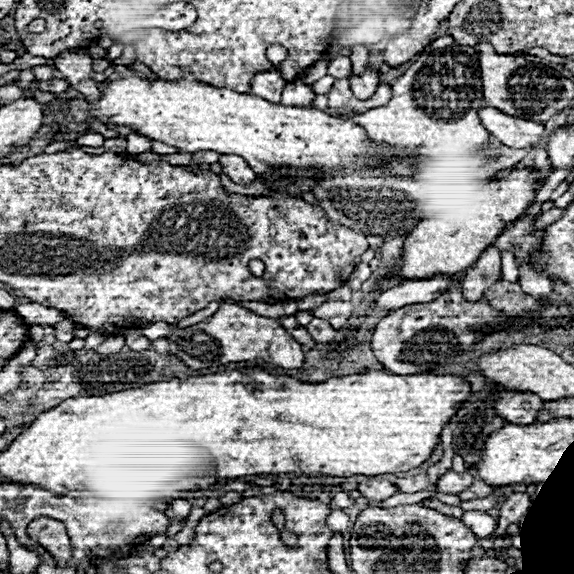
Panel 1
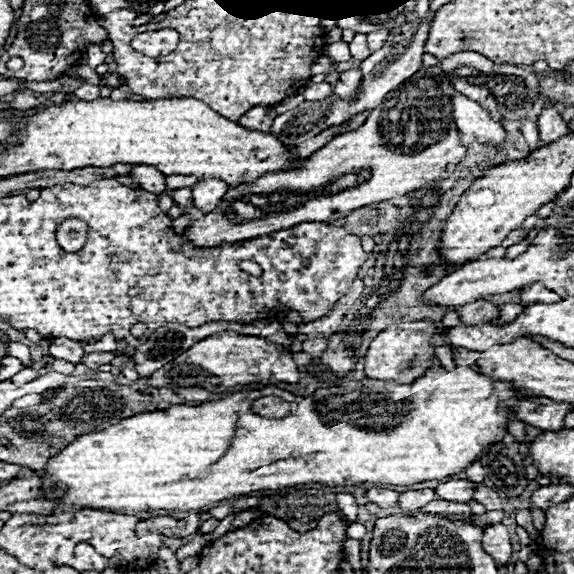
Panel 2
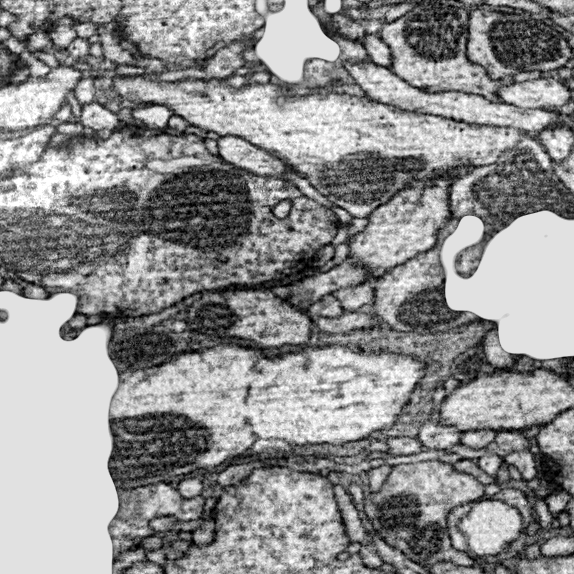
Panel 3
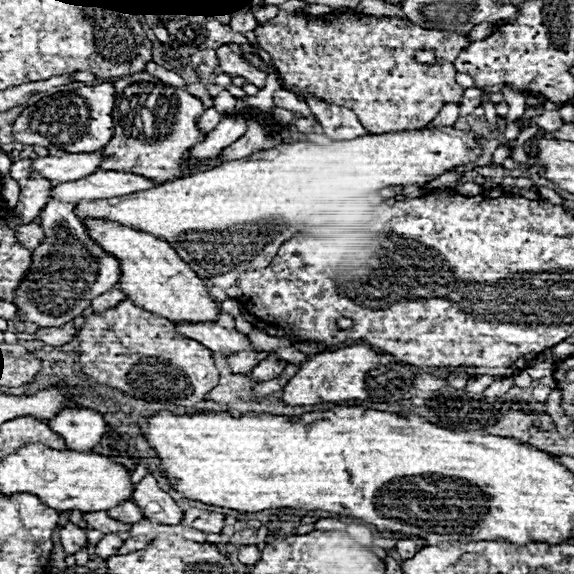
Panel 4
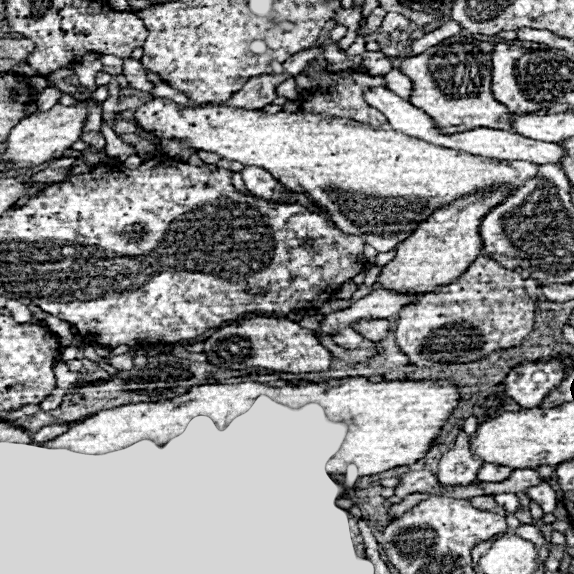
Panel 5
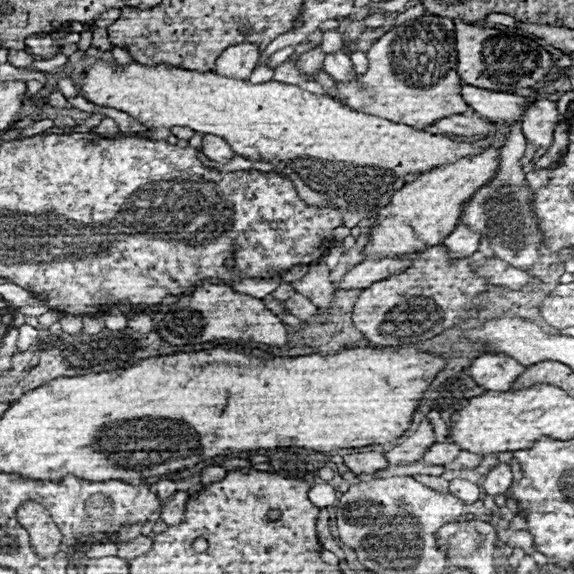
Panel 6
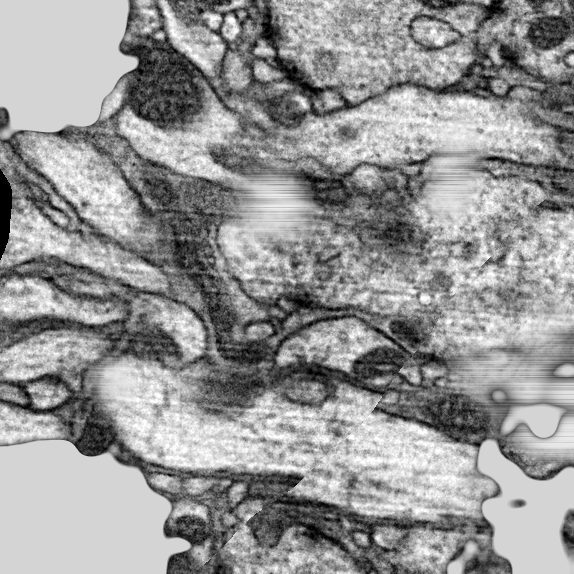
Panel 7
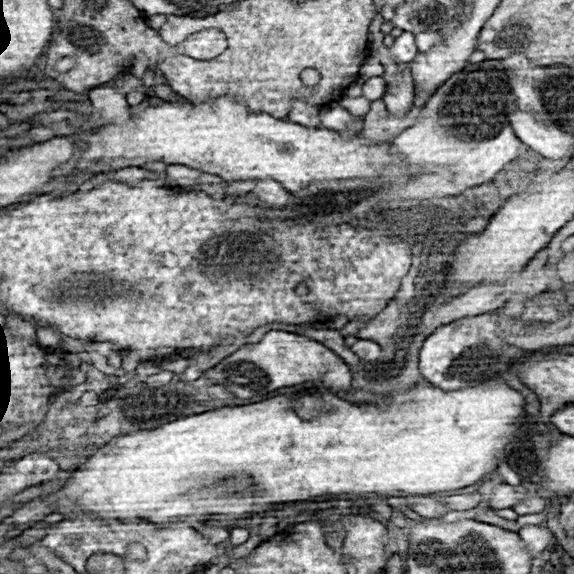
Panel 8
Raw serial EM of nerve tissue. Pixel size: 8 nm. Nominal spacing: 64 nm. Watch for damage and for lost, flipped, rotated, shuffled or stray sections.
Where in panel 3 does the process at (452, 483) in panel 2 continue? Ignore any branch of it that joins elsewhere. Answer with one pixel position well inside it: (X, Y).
(475, 439)

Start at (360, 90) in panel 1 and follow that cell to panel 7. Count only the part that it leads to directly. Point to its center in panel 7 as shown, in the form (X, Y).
(237, 75)

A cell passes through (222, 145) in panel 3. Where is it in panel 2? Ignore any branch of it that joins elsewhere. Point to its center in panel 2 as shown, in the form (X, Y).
(207, 193)

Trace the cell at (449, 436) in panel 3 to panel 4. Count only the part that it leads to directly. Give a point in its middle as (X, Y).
(157, 507)

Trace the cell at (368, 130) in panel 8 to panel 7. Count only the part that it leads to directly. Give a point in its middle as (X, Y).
(255, 113)

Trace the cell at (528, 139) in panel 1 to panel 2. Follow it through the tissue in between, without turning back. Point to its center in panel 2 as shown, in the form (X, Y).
(471, 118)

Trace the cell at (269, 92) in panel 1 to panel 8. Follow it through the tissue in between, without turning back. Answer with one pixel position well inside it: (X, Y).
(304, 113)

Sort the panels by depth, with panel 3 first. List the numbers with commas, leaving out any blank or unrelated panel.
3, 5, 4, 6, 1, 8, 7, 2

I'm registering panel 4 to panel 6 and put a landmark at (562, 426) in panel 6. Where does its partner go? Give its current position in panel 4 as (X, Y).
(10, 485)

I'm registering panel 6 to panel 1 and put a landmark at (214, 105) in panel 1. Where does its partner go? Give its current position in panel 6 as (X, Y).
(186, 82)

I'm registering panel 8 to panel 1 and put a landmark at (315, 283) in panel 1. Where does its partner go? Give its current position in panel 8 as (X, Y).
(360, 305)

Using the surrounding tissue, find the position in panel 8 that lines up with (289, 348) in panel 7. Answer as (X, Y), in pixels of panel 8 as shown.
(334, 365)

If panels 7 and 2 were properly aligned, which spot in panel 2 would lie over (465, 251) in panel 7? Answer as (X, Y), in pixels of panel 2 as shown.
(114, 260)

